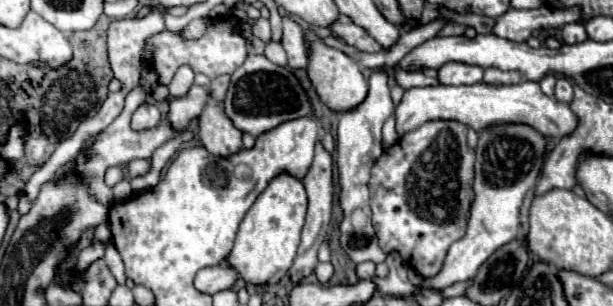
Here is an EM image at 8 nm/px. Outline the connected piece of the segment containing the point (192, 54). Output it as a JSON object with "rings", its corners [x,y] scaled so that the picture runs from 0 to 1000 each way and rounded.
{"rings":[[[375,56],[339,62],[339,95],[323,127],[300,127],[297,101],[281,108],[268,95],[264,108],[245,114],[238,127],[238,147],[248,173],[245,219],[254,232],[261,278],[277,278],[281,245],[294,212],[310,212],[316,232],[330,232],[343,258],[352,258],[359,245],[378,245],[382,225],[392,219],[392,206],[398,206],[401,193],[401,121],[395,121],[388,75],[375,69]]]}

